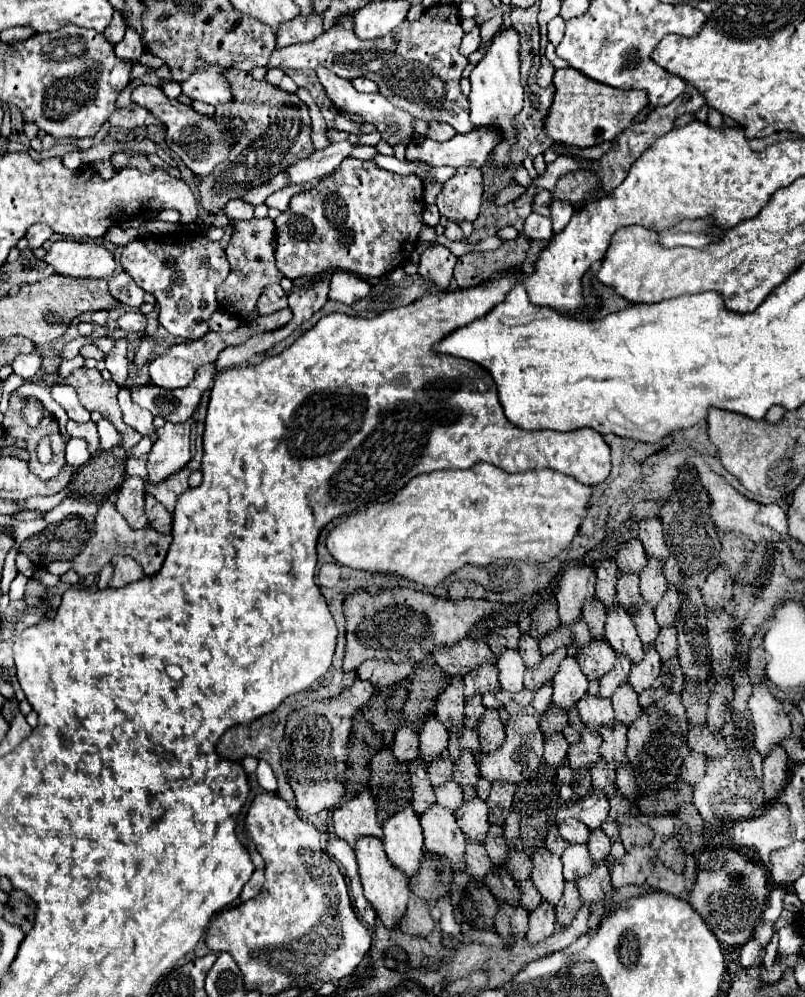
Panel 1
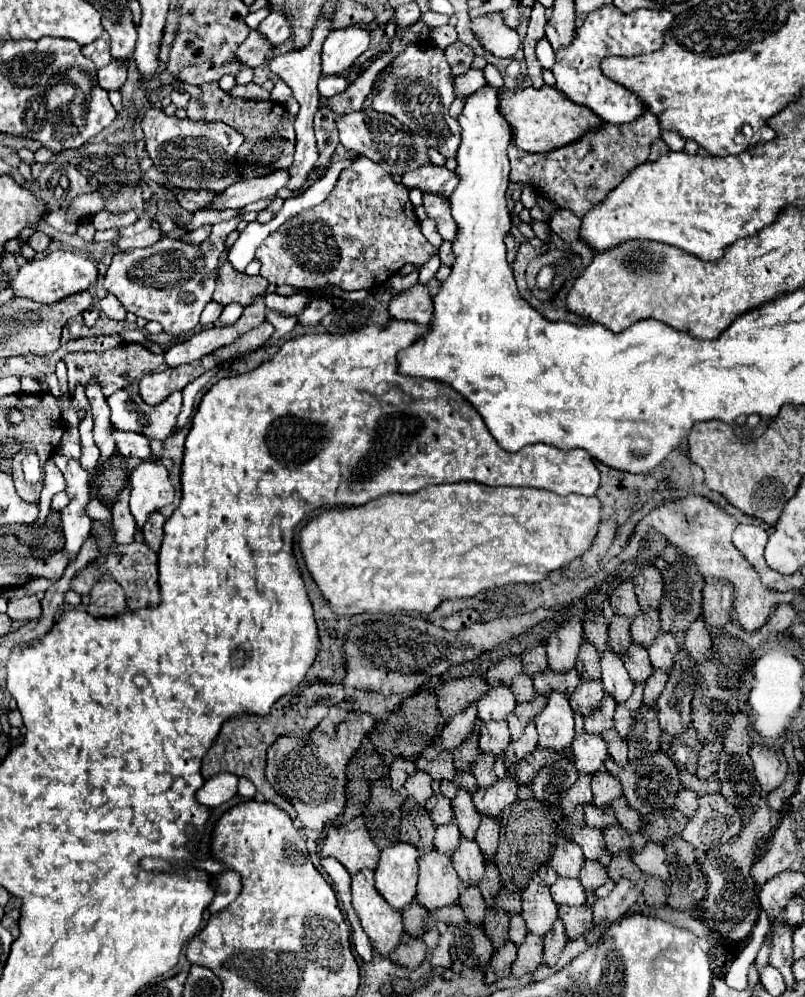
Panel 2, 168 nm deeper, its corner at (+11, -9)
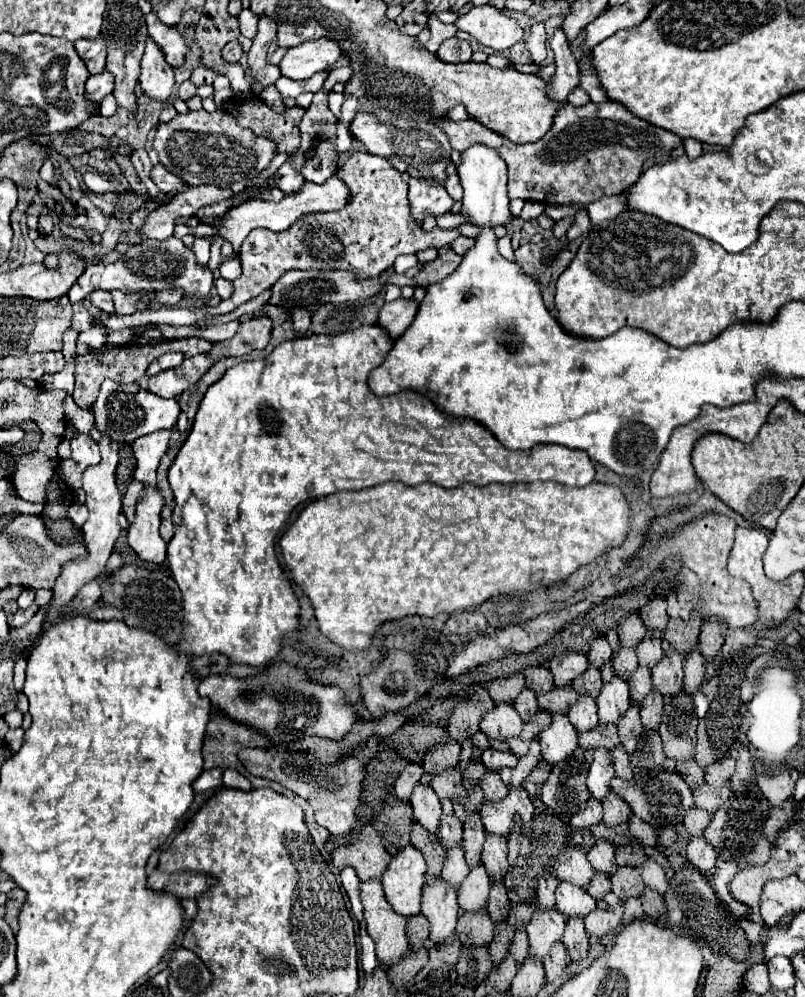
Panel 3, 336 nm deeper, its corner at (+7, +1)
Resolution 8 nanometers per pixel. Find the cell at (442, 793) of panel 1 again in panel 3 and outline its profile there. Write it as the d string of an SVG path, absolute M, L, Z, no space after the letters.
M456 844L456 848L446 850L446 862L442 866L442 878L448 880L454 888L460 886L460 880L464 880L464 874L468 874L468 862L464 858L462 844Z

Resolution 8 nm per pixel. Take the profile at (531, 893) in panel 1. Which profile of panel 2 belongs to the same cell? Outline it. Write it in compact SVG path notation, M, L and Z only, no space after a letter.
M512 914L510 916L510 940L520 946L526 938L526 924L524 924L524 918L522 914Z

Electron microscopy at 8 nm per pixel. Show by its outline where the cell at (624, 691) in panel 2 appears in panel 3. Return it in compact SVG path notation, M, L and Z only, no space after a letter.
M614 676L606 682L598 694L598 718L600 722L618 722L620 716L628 710L630 688L628 682L620 676Z

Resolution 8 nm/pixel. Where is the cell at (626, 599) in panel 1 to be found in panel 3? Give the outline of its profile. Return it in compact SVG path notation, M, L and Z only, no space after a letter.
M618 646L618 652L614 654L614 672L618 676L624 676L626 680L630 678L630 674L636 670L638 666L638 658L636 658L636 650L632 646Z

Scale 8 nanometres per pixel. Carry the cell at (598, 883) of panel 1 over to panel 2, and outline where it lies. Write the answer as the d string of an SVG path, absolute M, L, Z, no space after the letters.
M586 904L578 906L578 908L560 906L558 910L560 910L560 918L564 922L564 928L566 928L566 936L570 940L584 936L584 932L592 926L592 908Z

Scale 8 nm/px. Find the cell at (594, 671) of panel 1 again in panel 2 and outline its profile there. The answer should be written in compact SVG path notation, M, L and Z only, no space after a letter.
M584 680L578 684L576 692L570 696L570 706L572 706L572 712L586 718L590 716L602 702L604 698L604 688L602 688L602 682L600 680Z

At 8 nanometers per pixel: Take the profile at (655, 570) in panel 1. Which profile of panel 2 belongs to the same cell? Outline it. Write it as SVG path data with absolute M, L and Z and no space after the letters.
M648 610L640 616L636 616L630 626L632 642L636 642L644 648L652 646L652 638L656 638L658 632L660 632L660 618L658 618L656 610Z

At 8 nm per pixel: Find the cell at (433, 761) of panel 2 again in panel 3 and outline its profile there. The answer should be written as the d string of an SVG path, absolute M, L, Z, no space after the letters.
M458 766L448 768L440 774L434 774L430 780L430 786L436 790L438 798L458 798L462 800L466 796L466 790L462 786L462 774Z

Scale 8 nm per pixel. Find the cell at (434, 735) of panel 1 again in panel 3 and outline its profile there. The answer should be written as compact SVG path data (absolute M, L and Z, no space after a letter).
M418 782L414 786L410 804L414 808L414 818L430 832L430 836L436 836L436 828L438 828L440 816L442 816L442 806L440 806L440 800L438 800L436 792L432 790L432 786Z

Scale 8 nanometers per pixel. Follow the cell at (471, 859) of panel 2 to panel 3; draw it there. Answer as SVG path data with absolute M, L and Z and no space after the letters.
M476 864L464 882L458 888L458 904L466 912L474 912L480 908L486 908L488 902L488 888L490 888L490 876L484 868L484 864Z

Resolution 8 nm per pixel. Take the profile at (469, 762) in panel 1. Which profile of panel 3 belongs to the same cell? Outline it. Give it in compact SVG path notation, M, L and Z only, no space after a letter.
M472 812L464 820L464 842L462 842L466 862L470 868L480 862L482 844L484 844L484 826L482 826L478 812Z

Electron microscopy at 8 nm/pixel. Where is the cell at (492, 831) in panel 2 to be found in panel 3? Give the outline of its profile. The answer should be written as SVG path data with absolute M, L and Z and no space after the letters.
M486 832L486 842L482 850L482 862L490 874L492 880L502 880L506 874L508 862L506 862L506 836Z

